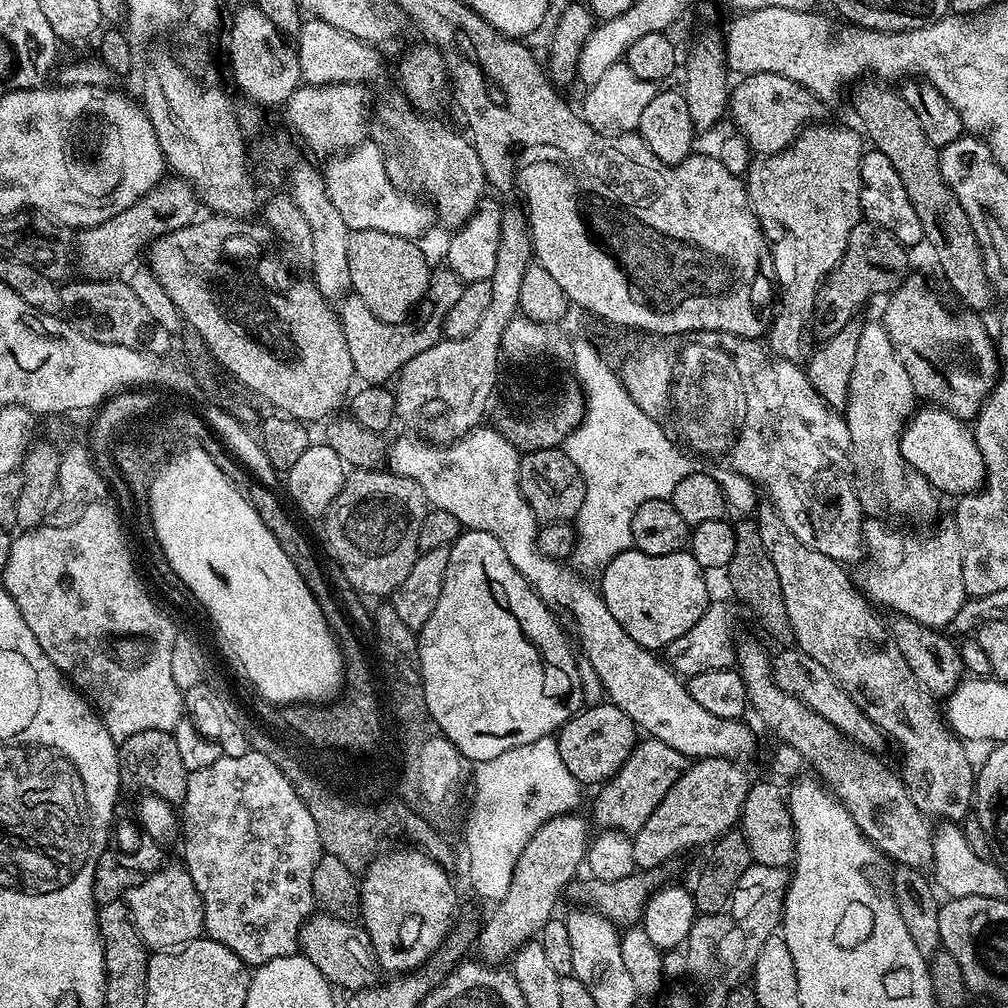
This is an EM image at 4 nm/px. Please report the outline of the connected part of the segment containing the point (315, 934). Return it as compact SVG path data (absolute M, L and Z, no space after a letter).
M327 914L312 915L300 931L299 951L310 958L310 962L314 962L318 970L322 970L329 984L337 989L348 988L349 993L354 993L377 983L378 965L373 957L368 935L363 927L357 926L353 921L339 920Z

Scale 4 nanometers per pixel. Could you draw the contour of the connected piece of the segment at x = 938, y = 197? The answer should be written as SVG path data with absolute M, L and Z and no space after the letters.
M876 78L861 79L851 89L852 108L856 111L857 118L864 123L863 131L866 136L868 131L867 139L876 143L873 144L875 151L886 154L894 170L898 170L898 178L902 178L902 186L906 186L910 202L914 202L918 222L922 222L924 240L932 247L945 282L964 303L965 309L977 314L983 313L983 308L992 304L994 289L984 265L984 255L980 253L980 243L974 226L970 218L966 218L966 210L962 210L958 198L954 198L950 186L942 178L938 149L932 145L930 138L926 138L914 110L910 110L903 95L892 88L895 87Z

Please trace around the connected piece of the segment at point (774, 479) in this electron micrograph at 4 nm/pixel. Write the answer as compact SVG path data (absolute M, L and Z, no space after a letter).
M740 340L730 348L748 399L748 413L744 415L742 431L730 448L730 467L733 472L740 472L751 480L753 485L760 487L761 484L768 491L771 507L780 513L782 522L786 522L788 529L803 544L818 550L818 554L826 554L841 562L859 561L860 552L862 556L865 547L866 516L860 507L850 463L852 439L847 419L837 409L829 408L808 380L807 371L797 361L773 358L761 348L752 340Z

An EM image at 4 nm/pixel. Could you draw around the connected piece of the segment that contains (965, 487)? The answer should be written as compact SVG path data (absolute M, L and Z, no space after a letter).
M924 406L905 423L900 434L900 453L914 470L927 478L937 493L949 492L959 498L976 491L984 483L984 463L975 431L965 421L939 406Z

